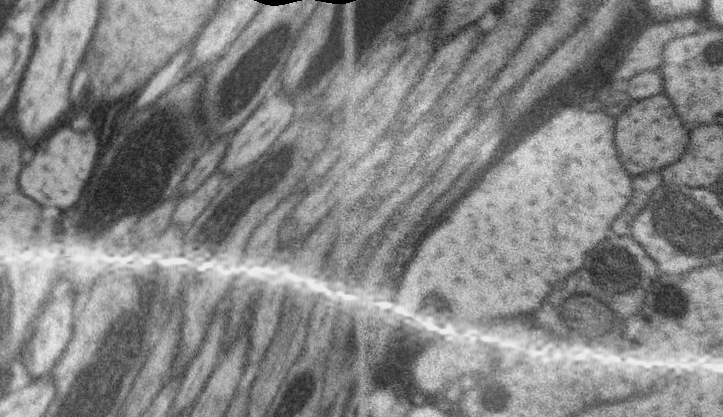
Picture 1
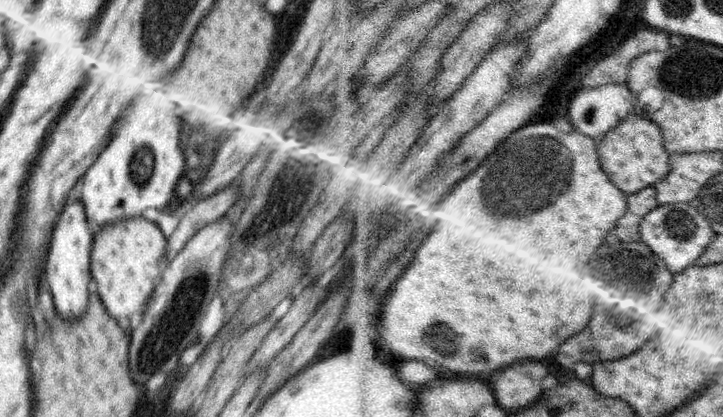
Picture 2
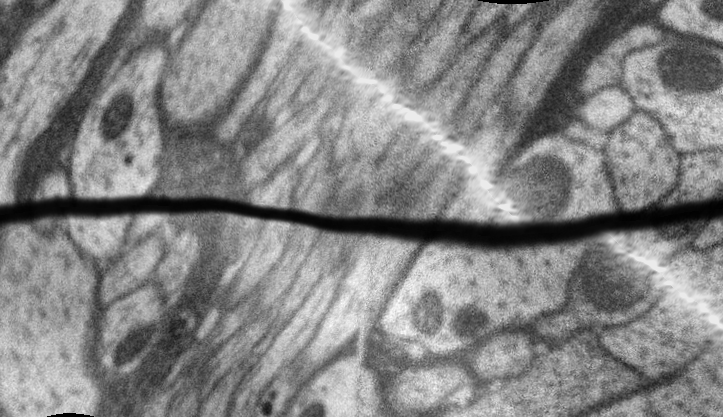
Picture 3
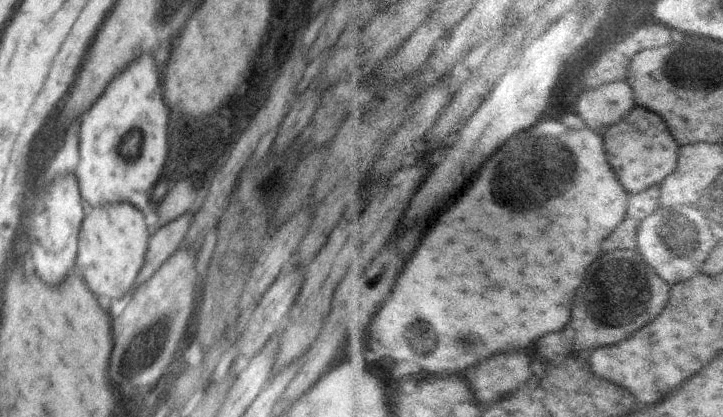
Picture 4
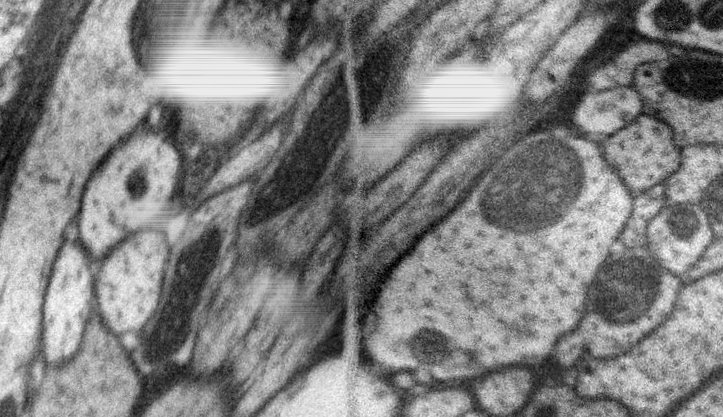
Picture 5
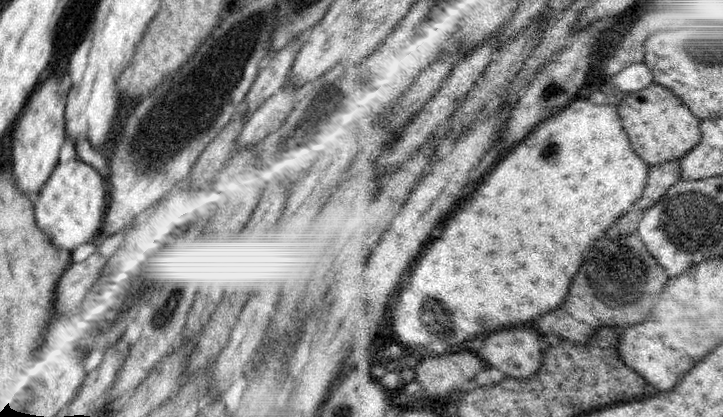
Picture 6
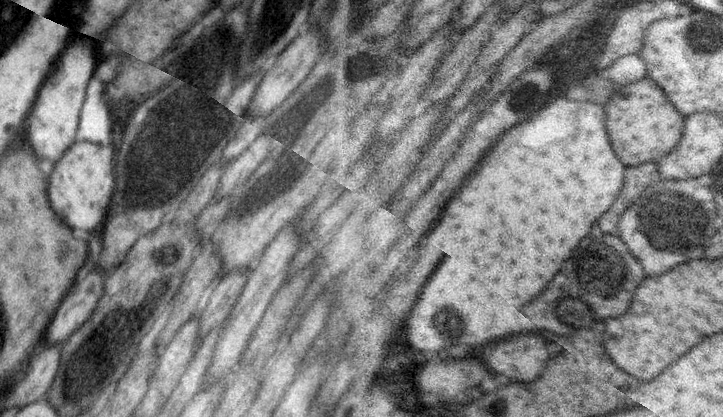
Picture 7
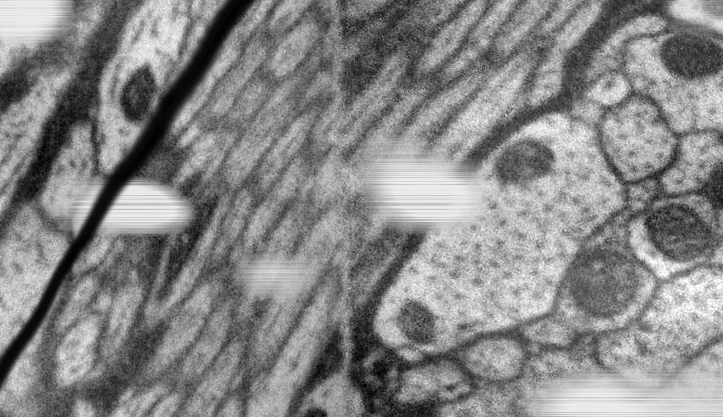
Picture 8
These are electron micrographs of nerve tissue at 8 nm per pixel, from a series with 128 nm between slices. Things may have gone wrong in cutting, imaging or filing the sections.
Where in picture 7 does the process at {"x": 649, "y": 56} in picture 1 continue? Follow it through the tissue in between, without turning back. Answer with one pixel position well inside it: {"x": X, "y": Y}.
{"x": 629, "y": 40}

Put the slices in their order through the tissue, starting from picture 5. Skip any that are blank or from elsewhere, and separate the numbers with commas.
5, 2, 4, 3, 8, 6, 7, 1

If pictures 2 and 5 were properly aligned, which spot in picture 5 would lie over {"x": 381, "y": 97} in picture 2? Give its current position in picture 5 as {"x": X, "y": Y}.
{"x": 387, "y": 96}

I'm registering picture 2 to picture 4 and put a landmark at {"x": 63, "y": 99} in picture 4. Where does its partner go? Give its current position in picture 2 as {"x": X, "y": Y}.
{"x": 81, "y": 99}

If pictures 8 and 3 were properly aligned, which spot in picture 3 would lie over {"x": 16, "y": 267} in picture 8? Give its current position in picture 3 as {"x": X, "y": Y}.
{"x": 4, "y": 239}

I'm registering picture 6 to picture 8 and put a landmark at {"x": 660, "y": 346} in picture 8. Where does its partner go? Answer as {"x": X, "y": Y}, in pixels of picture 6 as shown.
{"x": 674, "y": 346}

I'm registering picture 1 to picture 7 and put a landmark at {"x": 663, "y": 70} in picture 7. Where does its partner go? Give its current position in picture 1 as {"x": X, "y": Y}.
{"x": 661, "y": 87}

